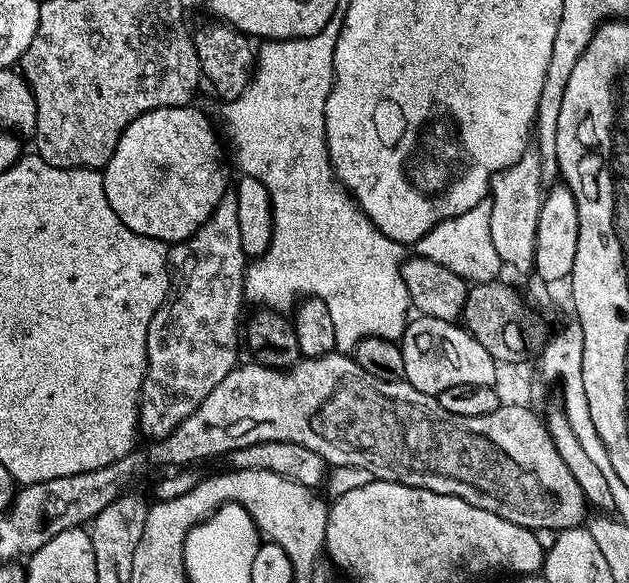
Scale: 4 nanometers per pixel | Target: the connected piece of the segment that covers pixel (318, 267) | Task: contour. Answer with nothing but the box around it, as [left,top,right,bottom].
[221,23,411,338]

